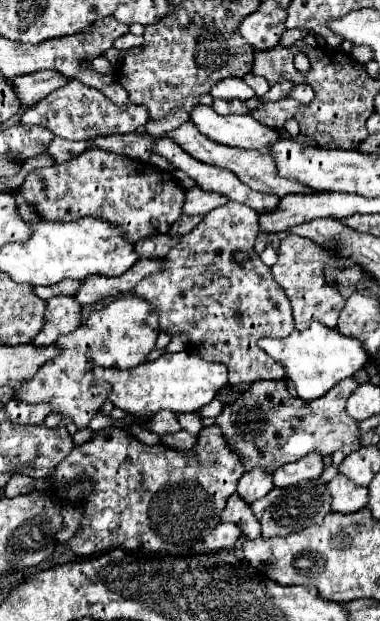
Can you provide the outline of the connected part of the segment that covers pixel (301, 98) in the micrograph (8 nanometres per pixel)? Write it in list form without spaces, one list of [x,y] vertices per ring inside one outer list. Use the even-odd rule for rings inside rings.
[[[296,84],[294,85],[293,89],[291,90],[289,97],[296,99],[297,101],[301,102],[302,104],[309,103],[314,96],[313,90],[308,90],[307,87],[310,87],[307,84]],[[311,94],[311,95],[310,95]],[[308,96],[308,98],[307,98]],[[312,96],[312,98],[310,97]]]

